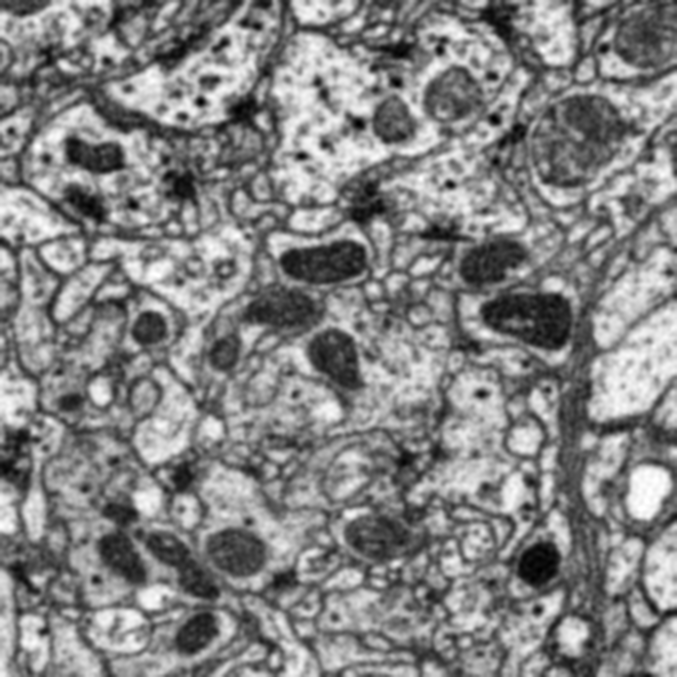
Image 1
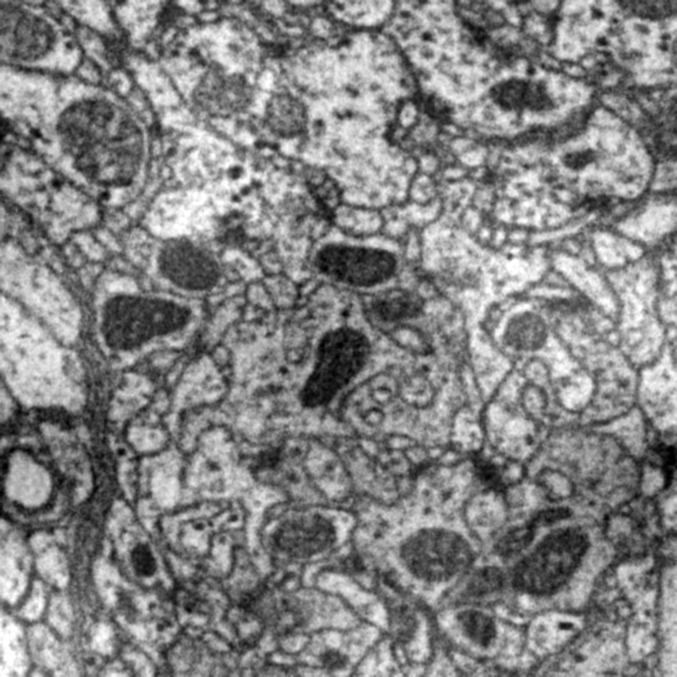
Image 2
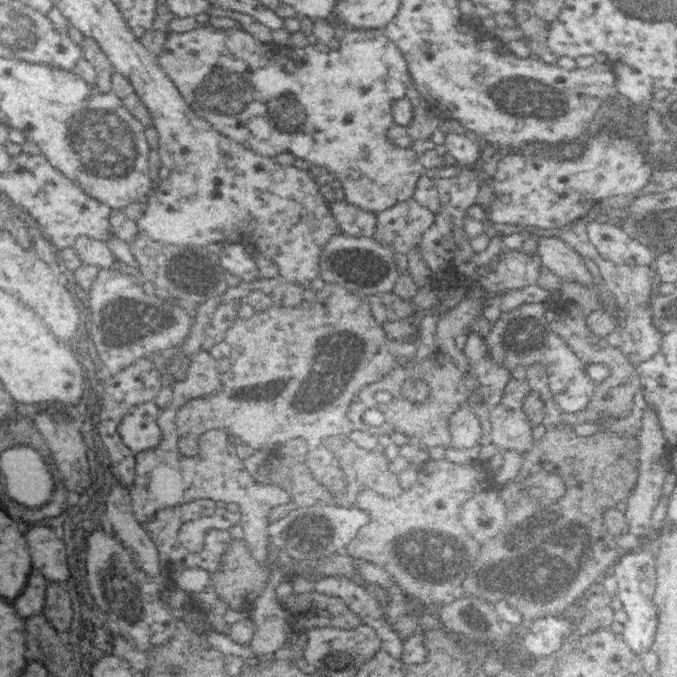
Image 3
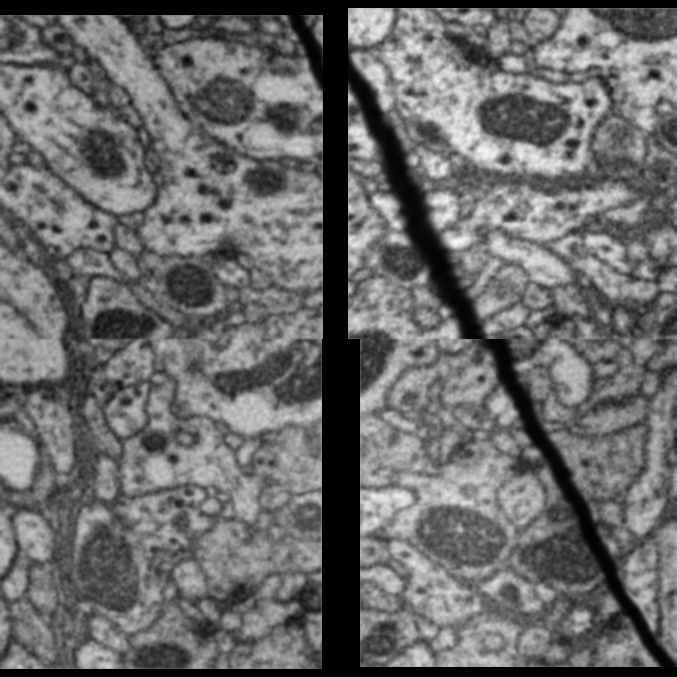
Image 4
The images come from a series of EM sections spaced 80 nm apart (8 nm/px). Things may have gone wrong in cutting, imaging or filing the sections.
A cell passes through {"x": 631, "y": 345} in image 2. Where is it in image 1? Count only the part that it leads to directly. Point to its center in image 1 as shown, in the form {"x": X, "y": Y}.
{"x": 34, "y": 330}

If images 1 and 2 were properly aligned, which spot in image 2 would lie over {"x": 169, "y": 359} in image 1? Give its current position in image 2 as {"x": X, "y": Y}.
{"x": 507, "y": 359}

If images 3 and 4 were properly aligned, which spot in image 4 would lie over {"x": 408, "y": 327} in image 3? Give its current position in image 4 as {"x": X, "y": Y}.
{"x": 446, "y": 320}

